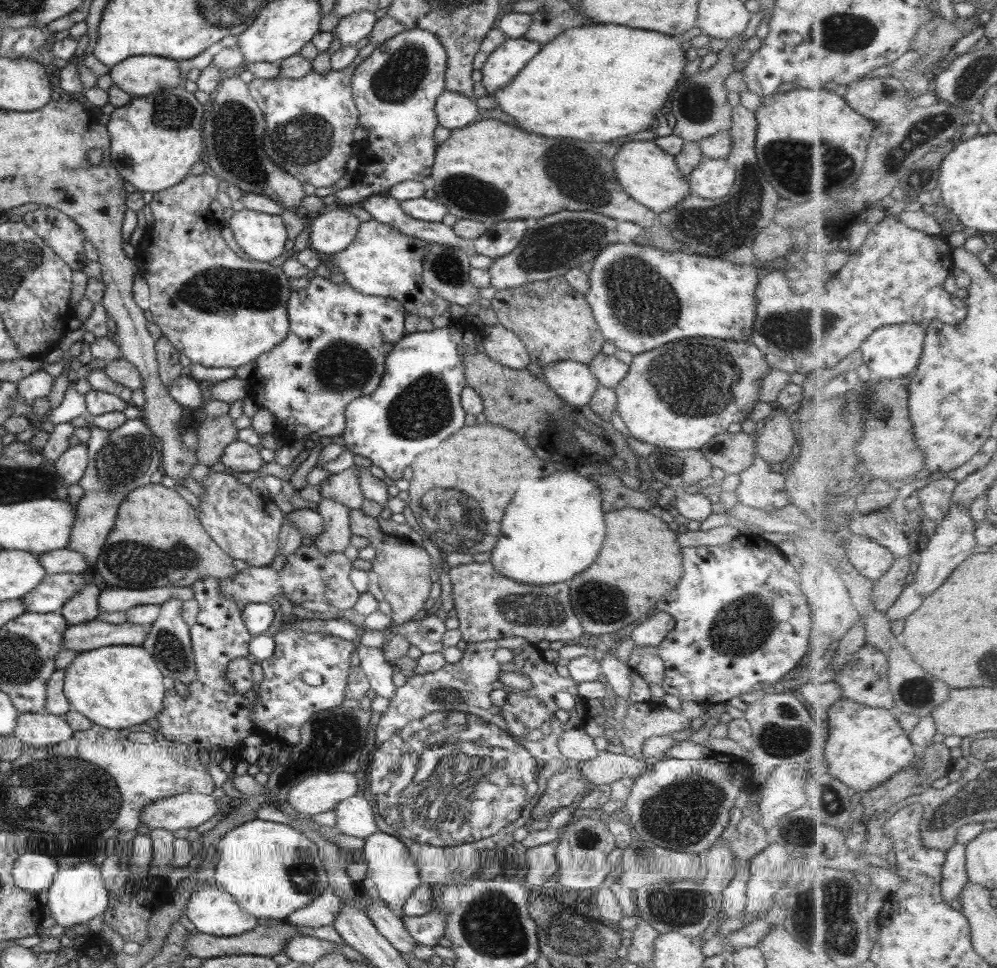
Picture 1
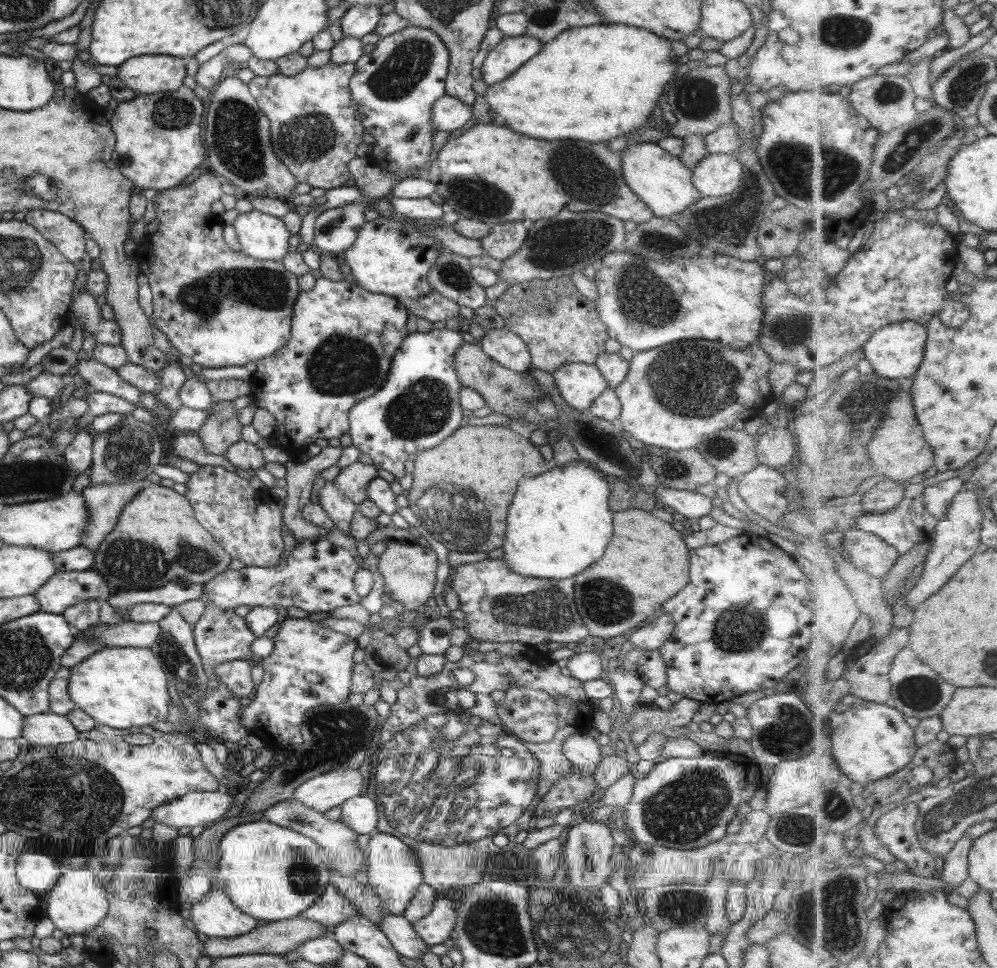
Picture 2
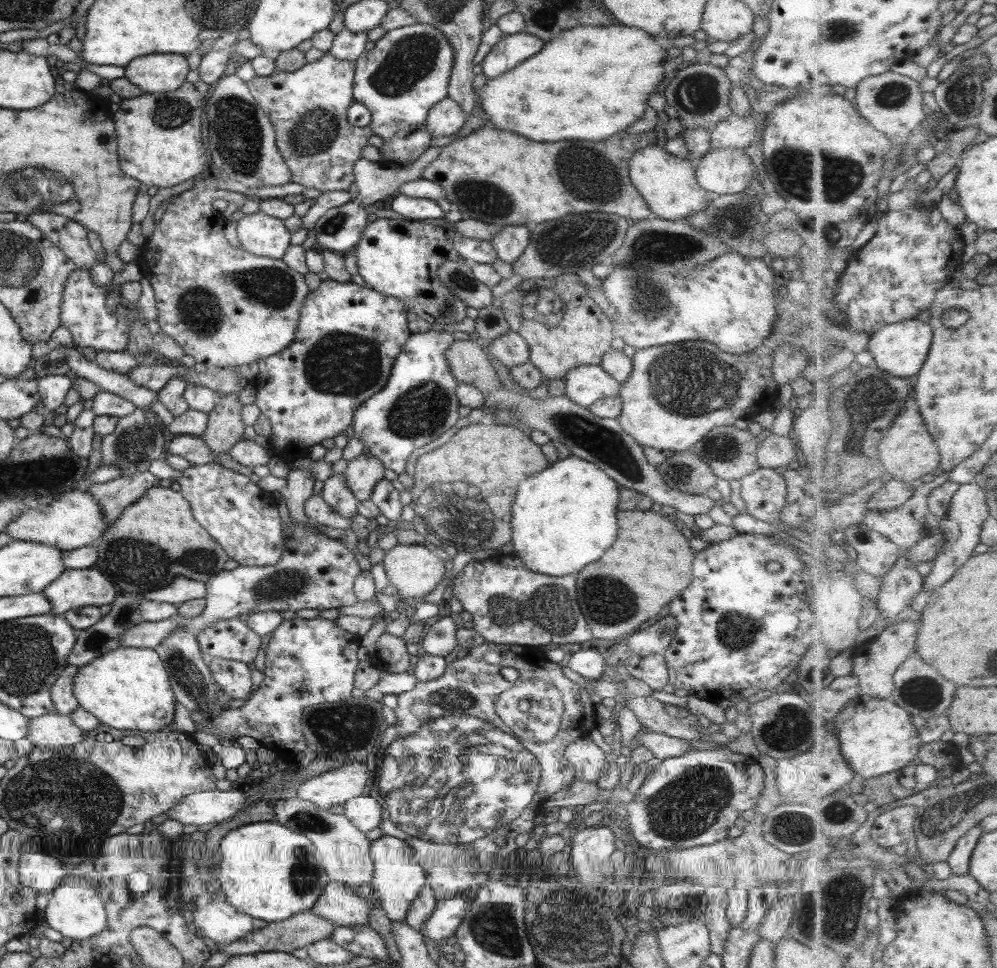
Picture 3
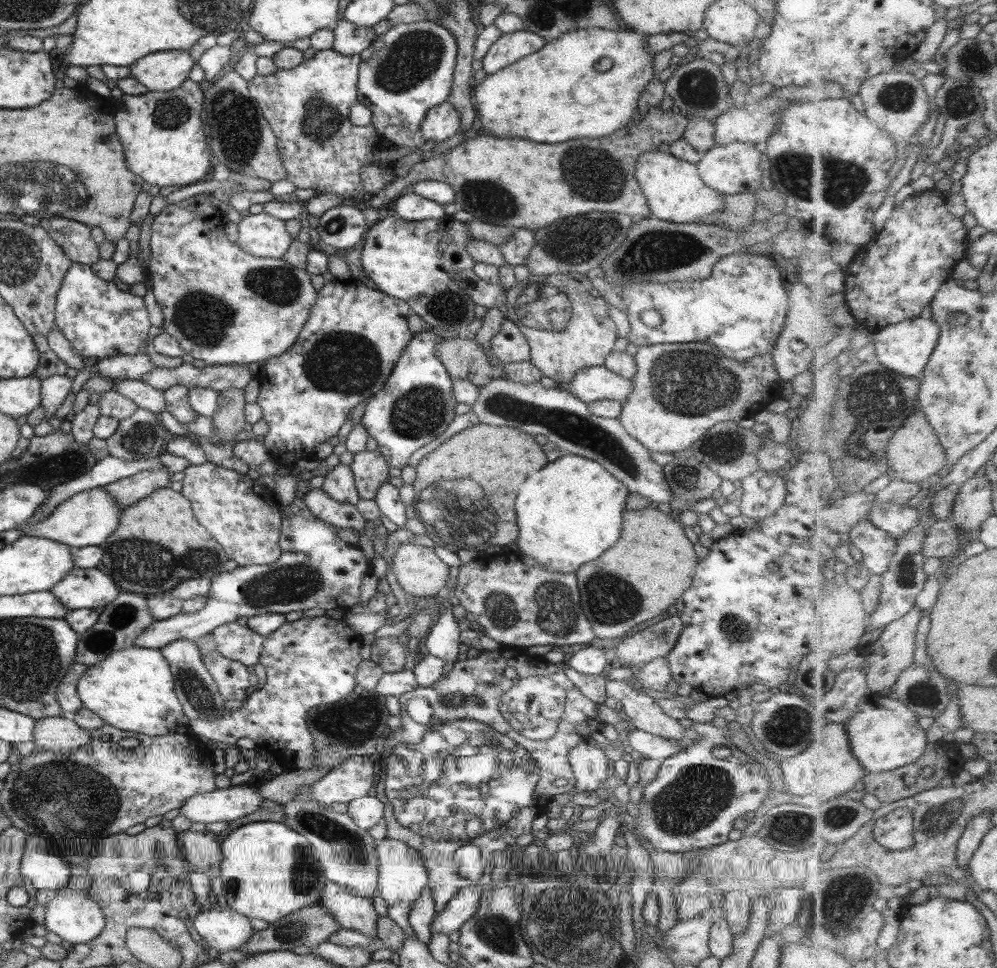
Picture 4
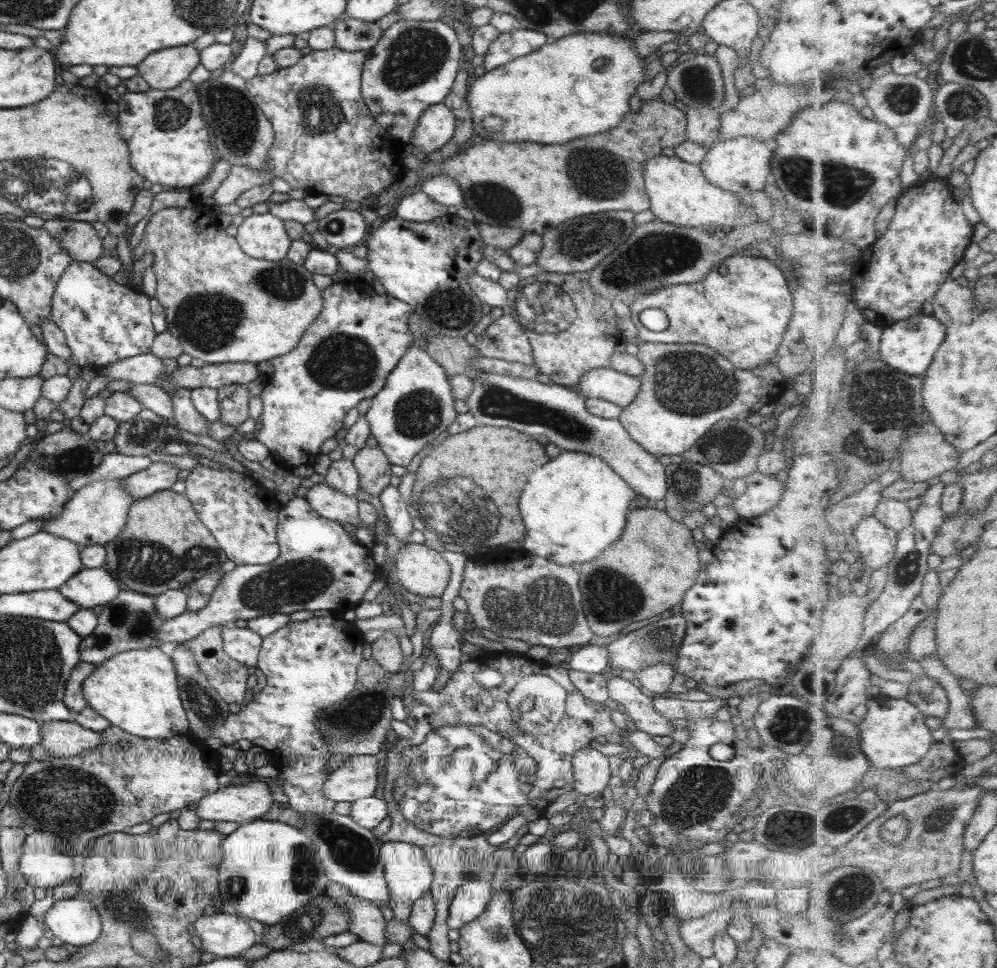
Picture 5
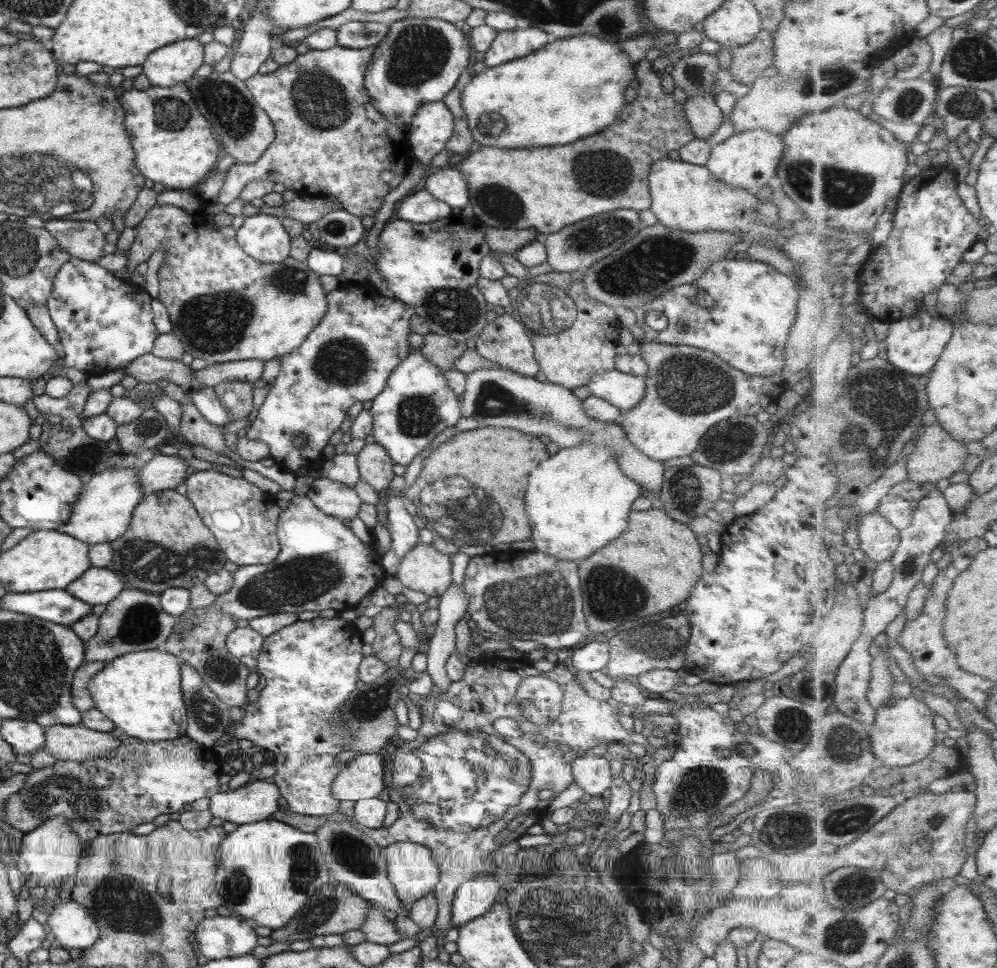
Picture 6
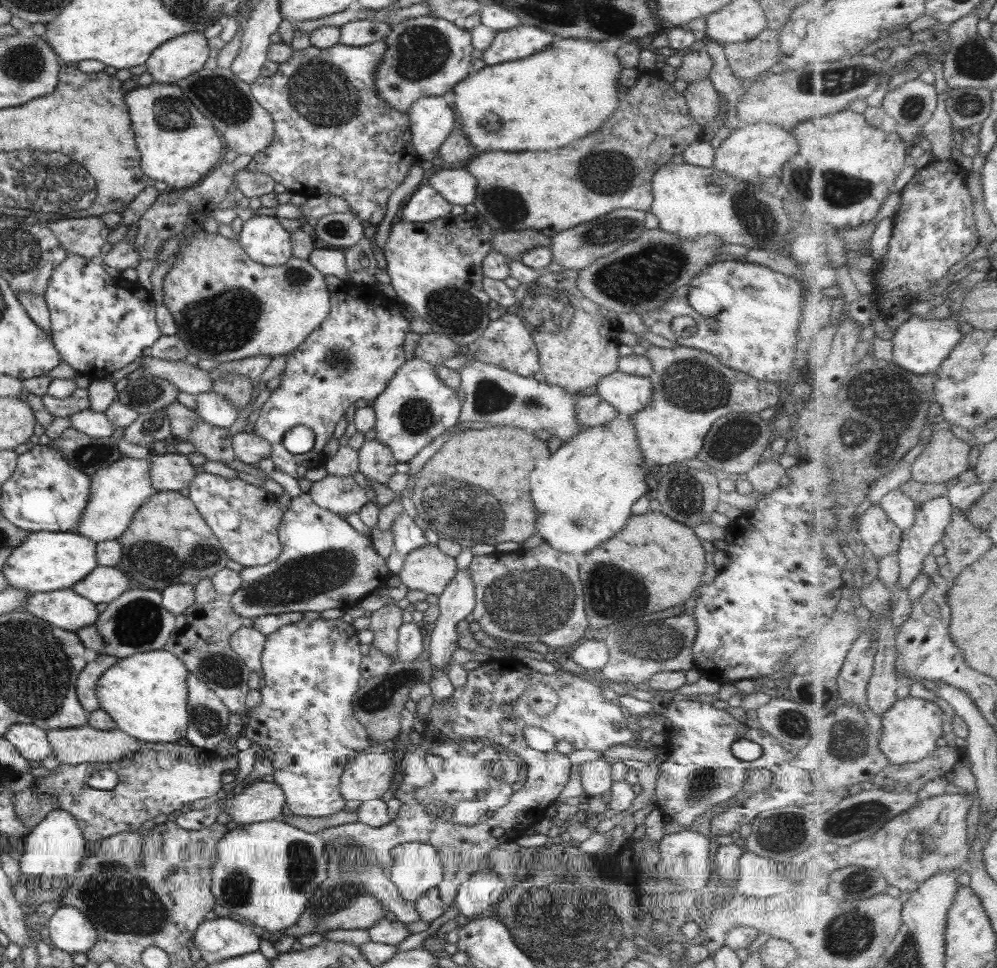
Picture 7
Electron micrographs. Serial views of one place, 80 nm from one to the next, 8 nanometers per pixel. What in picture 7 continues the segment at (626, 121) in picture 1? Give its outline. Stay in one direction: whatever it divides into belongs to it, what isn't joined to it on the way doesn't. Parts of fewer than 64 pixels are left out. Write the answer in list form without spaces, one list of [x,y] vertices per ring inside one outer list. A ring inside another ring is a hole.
[[[571,38],[551,42],[539,54],[515,62],[485,65],[483,69],[472,71],[466,80],[461,80],[455,85],[449,95],[451,108],[455,108],[454,116],[459,118],[459,126],[473,148],[477,148],[479,152],[551,150],[551,148],[561,148],[575,138],[583,138],[595,132],[601,126],[601,122],[607,120],[617,107],[619,93],[615,89],[615,82],[619,79],[622,69],[614,54],[606,52],[595,43],[591,40],[571,40]],[[485,112],[487,112],[486,117]],[[485,119],[489,128],[479,128],[483,126]],[[489,129],[495,132],[489,132]]]

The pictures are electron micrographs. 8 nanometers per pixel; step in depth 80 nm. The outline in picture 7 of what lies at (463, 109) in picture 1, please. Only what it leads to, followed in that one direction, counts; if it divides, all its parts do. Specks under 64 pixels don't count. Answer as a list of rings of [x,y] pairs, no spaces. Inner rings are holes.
[[[420,97],[408,109],[410,143],[421,161],[437,157],[439,147],[453,130],[454,113],[447,98]]]

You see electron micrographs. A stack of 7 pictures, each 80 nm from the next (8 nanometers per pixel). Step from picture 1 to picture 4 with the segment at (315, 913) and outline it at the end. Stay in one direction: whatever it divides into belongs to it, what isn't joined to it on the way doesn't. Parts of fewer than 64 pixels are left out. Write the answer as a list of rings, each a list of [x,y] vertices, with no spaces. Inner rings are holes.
[[[326,881],[317,903],[328,912],[332,920],[338,924],[339,929],[355,931],[376,939],[375,921],[377,914],[373,910],[371,898],[354,895],[346,886]]]

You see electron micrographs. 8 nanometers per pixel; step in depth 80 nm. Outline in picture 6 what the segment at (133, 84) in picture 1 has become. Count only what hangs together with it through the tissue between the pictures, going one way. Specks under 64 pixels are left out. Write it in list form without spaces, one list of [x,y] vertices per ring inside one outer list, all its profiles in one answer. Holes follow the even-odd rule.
[[[197,39],[177,41],[151,52],[141,65],[141,73],[147,78],[151,86],[170,88],[192,78],[194,72],[203,64],[203,56],[204,46]]]

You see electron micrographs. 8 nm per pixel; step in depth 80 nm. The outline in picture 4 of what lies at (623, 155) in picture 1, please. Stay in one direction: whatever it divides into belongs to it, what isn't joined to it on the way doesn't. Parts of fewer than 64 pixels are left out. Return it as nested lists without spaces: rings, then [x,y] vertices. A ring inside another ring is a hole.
[[[658,149],[642,152],[637,158],[634,177],[646,199],[650,216],[672,223],[708,222],[711,213],[722,209],[725,196],[703,185],[697,174],[696,165],[675,158]]]

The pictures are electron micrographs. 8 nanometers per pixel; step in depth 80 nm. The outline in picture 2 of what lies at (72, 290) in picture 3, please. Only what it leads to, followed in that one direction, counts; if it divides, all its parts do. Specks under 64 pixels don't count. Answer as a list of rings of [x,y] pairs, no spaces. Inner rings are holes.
[[[84,288],[70,306],[67,314],[67,321],[70,321],[70,314],[77,318],[73,327],[78,327],[81,332],[87,332],[93,336],[96,344],[119,345],[121,331],[115,322],[104,320],[99,313],[96,299],[93,298]]]

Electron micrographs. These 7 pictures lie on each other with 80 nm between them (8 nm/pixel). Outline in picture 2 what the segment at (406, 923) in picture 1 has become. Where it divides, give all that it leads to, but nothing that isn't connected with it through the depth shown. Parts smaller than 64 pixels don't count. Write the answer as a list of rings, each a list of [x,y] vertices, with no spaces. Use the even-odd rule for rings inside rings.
[[[440,895],[434,900],[431,910],[423,915],[423,918],[412,922],[411,926],[426,946],[431,946],[450,938],[454,922],[455,909],[452,899]]]

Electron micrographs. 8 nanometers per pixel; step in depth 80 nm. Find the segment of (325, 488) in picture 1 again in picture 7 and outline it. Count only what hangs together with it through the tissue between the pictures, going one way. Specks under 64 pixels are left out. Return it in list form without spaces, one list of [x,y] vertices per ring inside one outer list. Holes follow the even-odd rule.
[[[378,440],[362,443],[358,450],[358,471],[371,482],[386,484],[395,472],[396,460],[392,452]]]

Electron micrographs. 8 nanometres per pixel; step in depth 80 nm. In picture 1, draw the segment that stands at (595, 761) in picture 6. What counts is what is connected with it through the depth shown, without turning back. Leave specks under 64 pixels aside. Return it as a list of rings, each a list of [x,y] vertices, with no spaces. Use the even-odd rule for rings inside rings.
[[[581,727],[564,730],[558,736],[557,746],[560,753],[571,764],[594,759],[599,753],[593,744],[592,738],[584,733]]]

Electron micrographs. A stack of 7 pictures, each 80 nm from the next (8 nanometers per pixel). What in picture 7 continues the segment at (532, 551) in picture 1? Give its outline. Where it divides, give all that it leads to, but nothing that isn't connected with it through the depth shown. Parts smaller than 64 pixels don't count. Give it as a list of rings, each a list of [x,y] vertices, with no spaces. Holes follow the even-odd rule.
[[[618,416],[601,426],[586,427],[551,453],[547,460],[539,460],[529,476],[529,492],[536,512],[535,531],[544,544],[563,554],[587,554],[601,542],[609,540],[631,516],[631,504],[648,495],[642,454],[637,446],[634,428],[627,416]]]

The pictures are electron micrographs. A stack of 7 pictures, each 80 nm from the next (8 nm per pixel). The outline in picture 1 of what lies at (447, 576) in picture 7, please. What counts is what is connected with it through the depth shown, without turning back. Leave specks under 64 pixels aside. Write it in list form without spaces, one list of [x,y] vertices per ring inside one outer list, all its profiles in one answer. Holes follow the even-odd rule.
[[[360,508],[348,512],[350,534],[361,536],[369,541],[368,546],[375,549],[375,558],[371,562],[371,573],[385,601],[391,609],[390,620],[395,625],[408,621],[423,613],[423,604],[429,598],[432,585],[430,579],[431,563],[427,552],[413,545],[405,538],[383,534],[377,519],[367,516]]]

